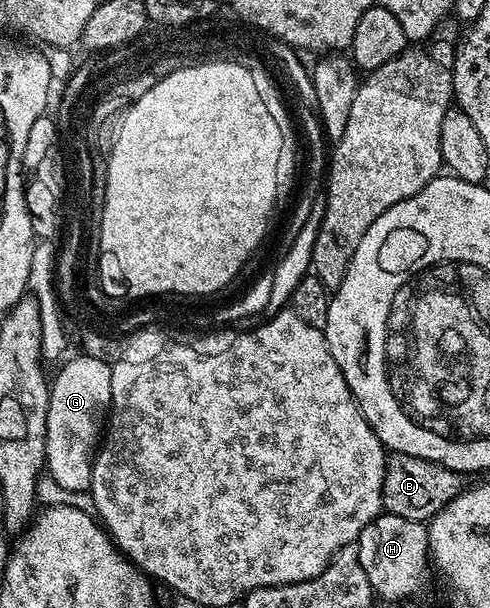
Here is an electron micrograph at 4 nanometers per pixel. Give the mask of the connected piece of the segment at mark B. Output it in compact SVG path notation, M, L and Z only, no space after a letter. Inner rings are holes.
M391 453L387 458L387 470L383 480L383 508L401 519L413 519L424 523L440 513L458 493L465 488L464 474L455 473L449 467L438 465L413 455Z

